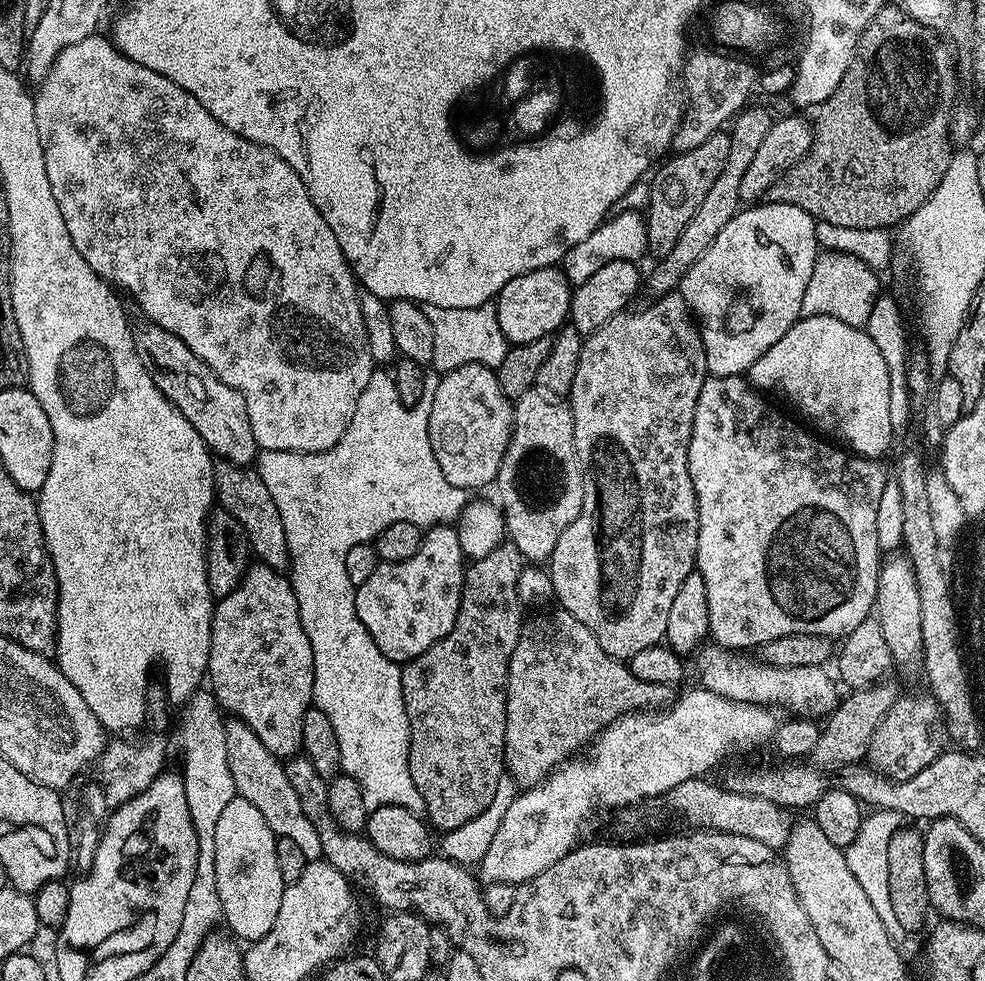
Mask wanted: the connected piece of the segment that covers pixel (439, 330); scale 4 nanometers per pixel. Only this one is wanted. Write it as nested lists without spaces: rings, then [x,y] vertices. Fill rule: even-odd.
[[[491,303],[477,308],[427,306],[426,311],[434,330],[434,358],[431,367],[437,368],[437,373],[453,372],[463,364],[485,364],[493,370],[500,367],[510,345],[502,334],[502,326],[498,326],[498,314]]]

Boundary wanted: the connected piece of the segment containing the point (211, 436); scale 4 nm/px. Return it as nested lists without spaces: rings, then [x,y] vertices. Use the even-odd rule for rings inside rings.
[[[143,323],[134,328],[136,350],[146,361],[158,390],[162,390],[164,397],[184,415],[186,422],[198,430],[209,452],[229,464],[251,465],[258,455],[258,449],[242,394],[219,380],[210,366],[206,366],[206,362],[202,362],[202,358],[198,358],[198,354],[194,354],[186,342],[182,342],[182,338],[157,324]]]

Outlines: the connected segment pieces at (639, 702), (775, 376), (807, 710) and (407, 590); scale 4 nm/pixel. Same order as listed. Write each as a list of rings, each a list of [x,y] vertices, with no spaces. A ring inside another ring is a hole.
[[[564,609],[554,610],[523,623],[508,667],[505,771],[522,790],[540,784],[549,773],[577,755],[580,748],[586,748],[603,729],[623,715],[640,709],[663,709],[676,697],[674,686],[642,682],[630,671],[627,663],[606,654],[594,634],[578,618]]]
[[[829,316],[803,317],[797,320],[794,326],[790,326],[790,330],[786,330],[786,334],[782,334],[782,338],[778,338],[778,342],[774,342],[774,346],[770,346],[770,350],[766,350],[766,354],[762,354],[762,358],[758,358],[758,362],[754,362],[754,366],[748,369],[746,376],[752,387],[761,393],[781,392],[781,394],[805,416],[803,419],[807,421],[809,425],[817,424],[817,426],[821,428],[821,430],[819,429],[821,433],[829,432],[829,434],[824,434],[827,434],[829,437],[837,436],[837,438],[844,443],[841,445],[843,445],[845,449],[851,450],[855,455],[880,458],[883,457],[883,452],[892,444],[894,429],[890,422],[890,370],[887,369],[886,361],[882,358],[881,351],[878,350],[873,339],[870,338],[870,334],[866,332],[864,328],[855,328],[846,322],[838,322],[838,318],[830,318]]]
[[[719,646],[708,647],[701,647],[695,657],[696,668],[700,671],[698,684],[714,694],[742,704],[760,704],[773,710],[785,708],[788,711],[786,713],[796,718],[824,718],[838,707],[837,681],[828,680],[825,669],[821,666],[778,668],[762,664],[753,657],[751,660],[748,657],[751,655],[741,654],[736,650]]]
[[[436,526],[425,531],[424,540],[414,558],[406,558],[393,564],[381,562],[374,570],[374,574],[370,574],[370,578],[366,578],[366,582],[362,582],[356,588],[358,618],[362,626],[366,626],[370,638],[374,638],[374,646],[378,646],[378,650],[386,654],[386,658],[407,662],[430,650],[434,642],[446,638],[446,634],[450,634],[458,618],[465,567],[466,557],[458,542],[456,528],[452,526]]]

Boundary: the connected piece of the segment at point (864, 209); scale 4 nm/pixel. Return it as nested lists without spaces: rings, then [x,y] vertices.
[[[899,6],[880,8],[878,14],[874,14],[870,26],[866,26],[856,47],[854,58],[850,62],[850,70],[846,70],[838,90],[834,90],[834,94],[830,94],[830,98],[825,104],[819,105],[818,111],[815,113],[817,116],[812,124],[810,150],[793,168],[786,170],[780,179],[775,180],[768,187],[767,203],[798,206],[802,210],[806,210],[806,214],[810,214],[817,222],[849,227],[851,230],[874,230],[875,228],[888,230],[892,228],[891,224],[899,226],[907,220],[910,214],[914,214],[914,210],[918,210],[918,206],[922,206],[922,202],[926,202],[930,198],[930,194],[934,194],[934,190],[938,190],[938,182],[942,182],[954,151],[952,117],[958,104],[956,101],[956,60],[952,57],[951,50],[936,36],[939,35],[933,29],[925,28],[917,20],[912,20],[906,15],[903,8]]]

